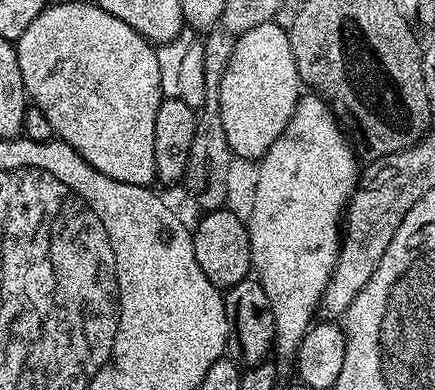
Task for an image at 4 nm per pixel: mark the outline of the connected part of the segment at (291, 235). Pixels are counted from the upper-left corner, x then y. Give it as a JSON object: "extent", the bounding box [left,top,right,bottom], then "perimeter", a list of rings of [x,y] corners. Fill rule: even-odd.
{"extent":[246,93,358,360],"perimeter":[[[316,93],[301,94],[286,129],[282,129],[278,141],[274,141],[274,145],[270,145],[270,149],[266,149],[258,161],[257,167],[260,168],[256,171],[256,188],[252,191],[252,212],[246,215],[246,222],[254,275],[260,280],[262,289],[266,289],[270,310],[274,312],[274,355],[277,360],[295,360],[302,337],[306,337],[309,327],[317,318],[320,298],[324,296],[338,261],[342,220],[358,178],[357,152],[354,147],[352,152],[339,122],[341,120],[328,106],[327,99],[321,99]]]}

